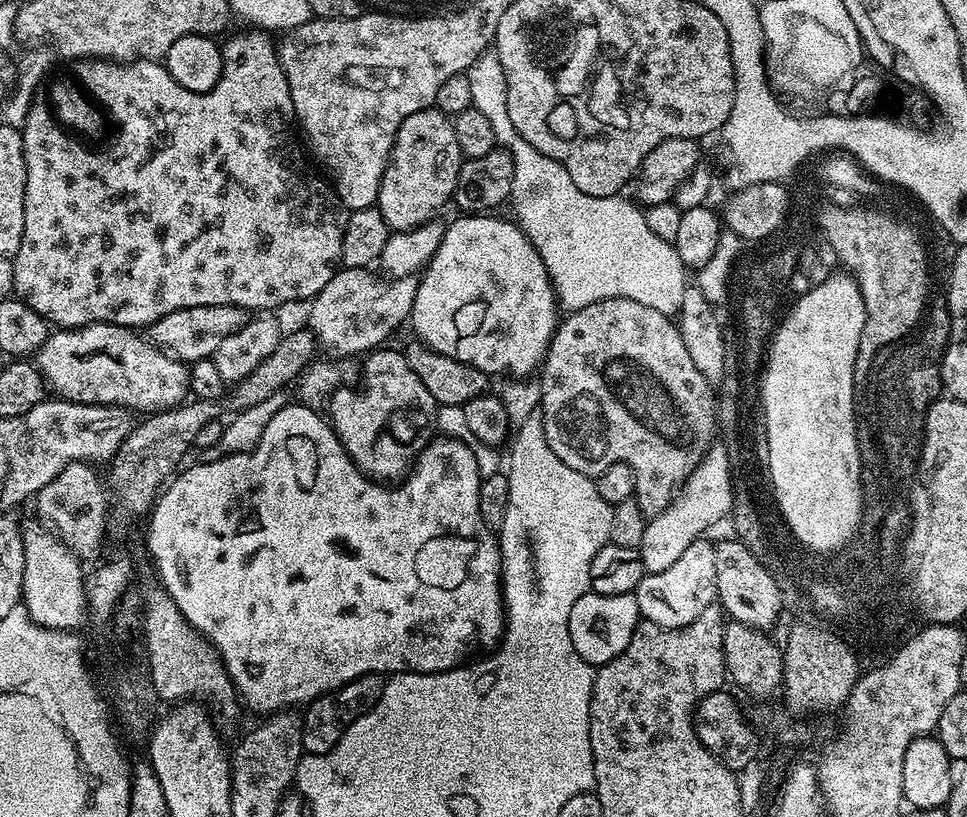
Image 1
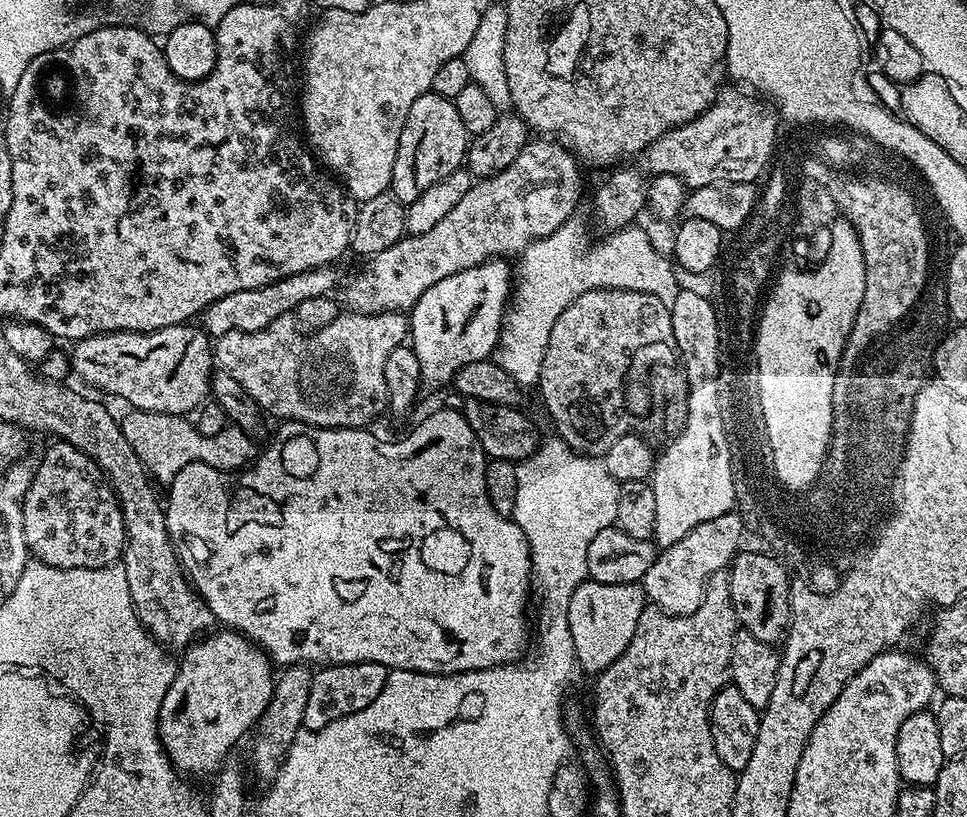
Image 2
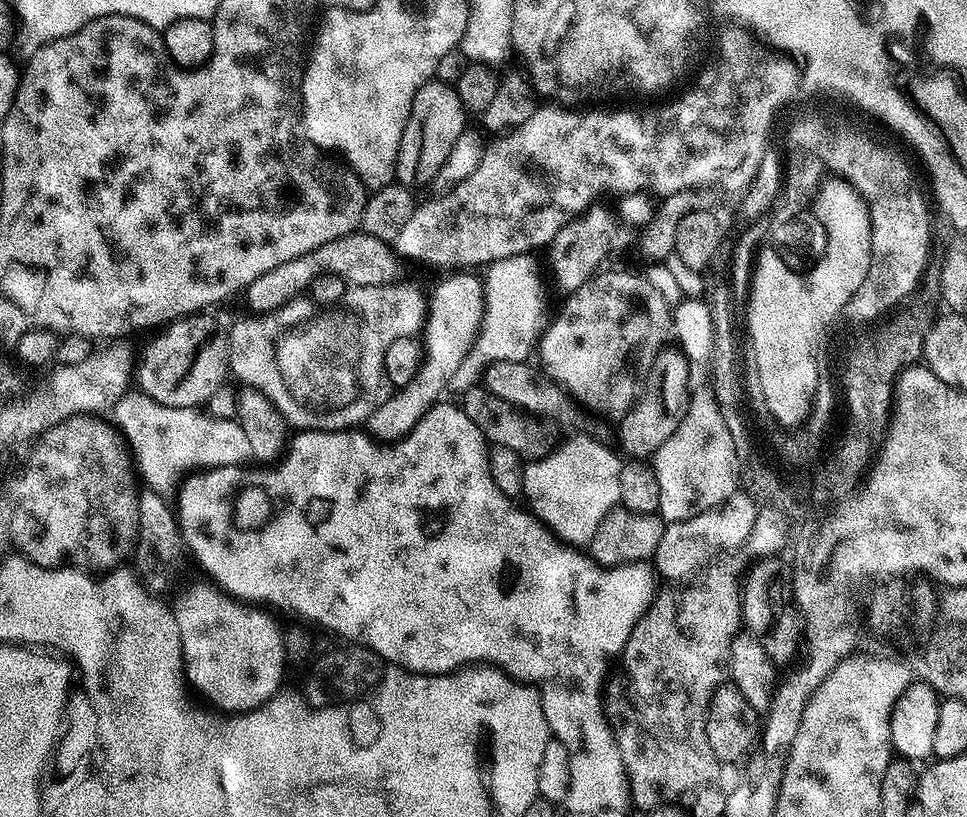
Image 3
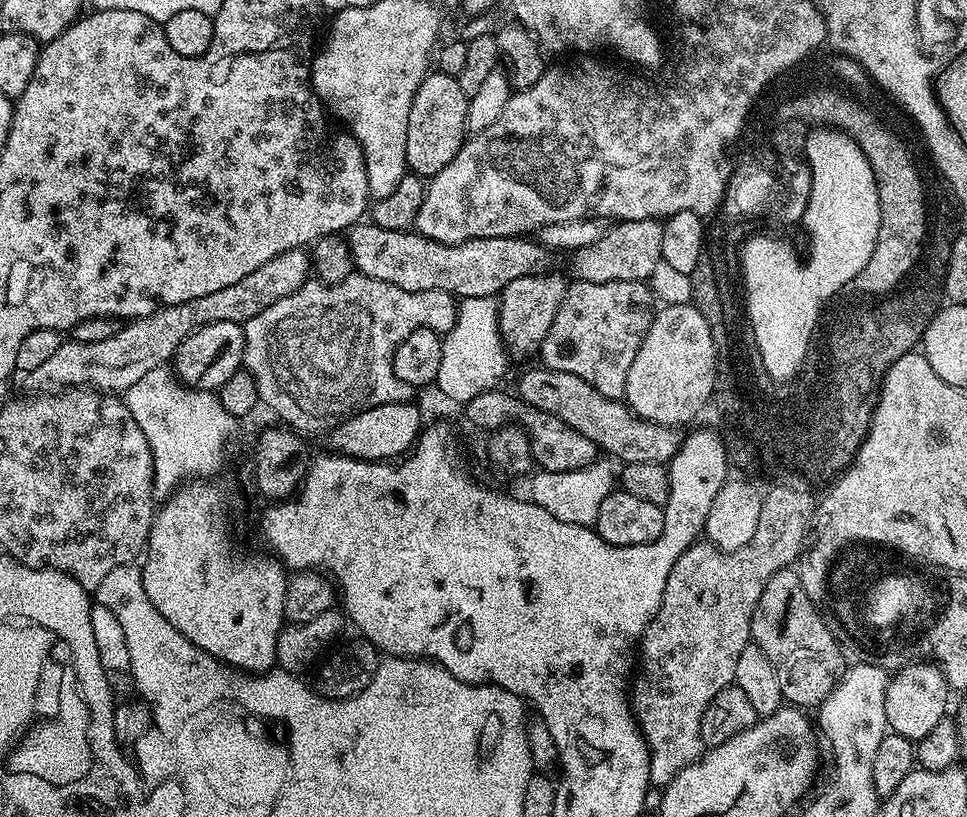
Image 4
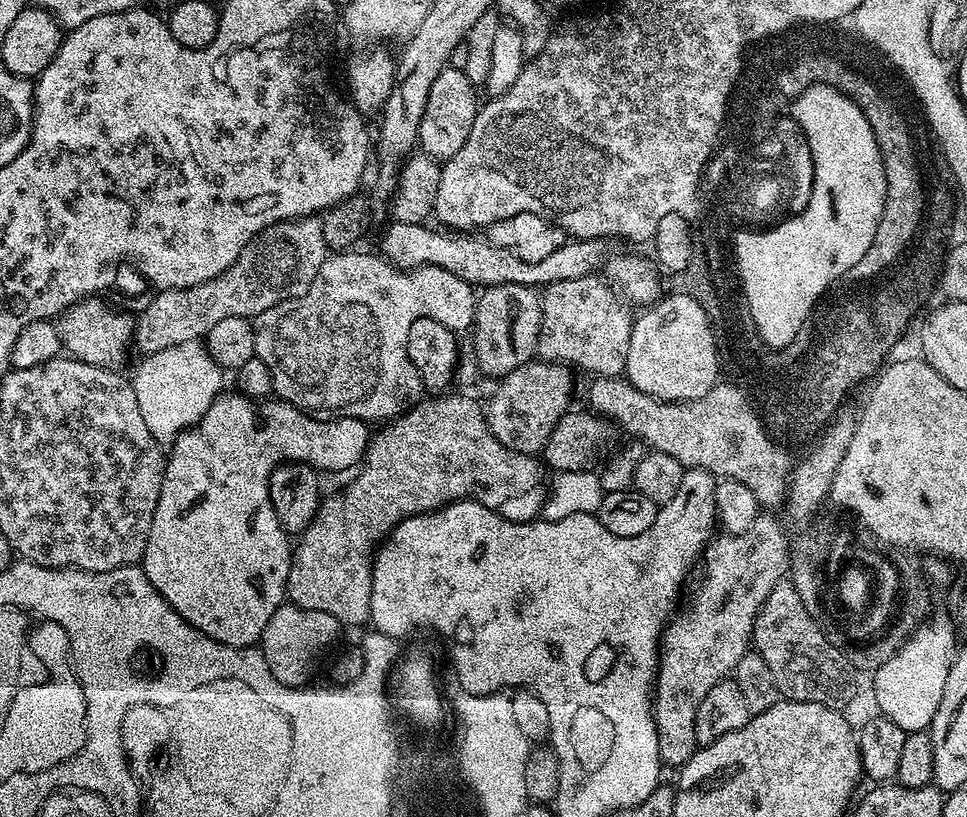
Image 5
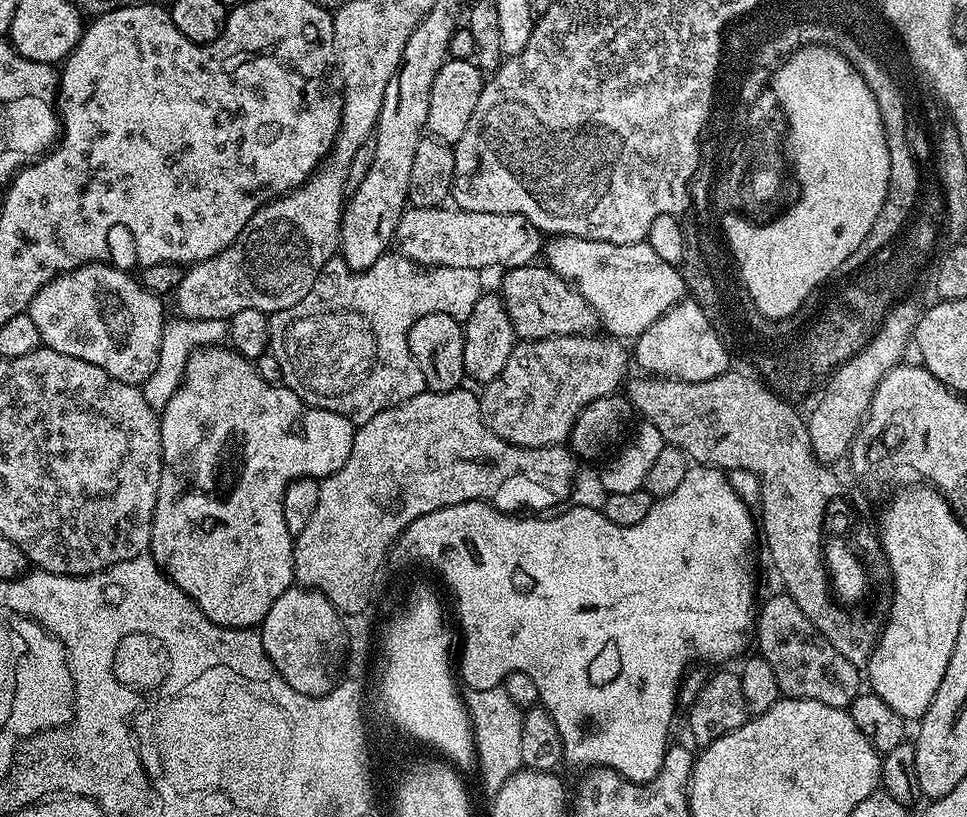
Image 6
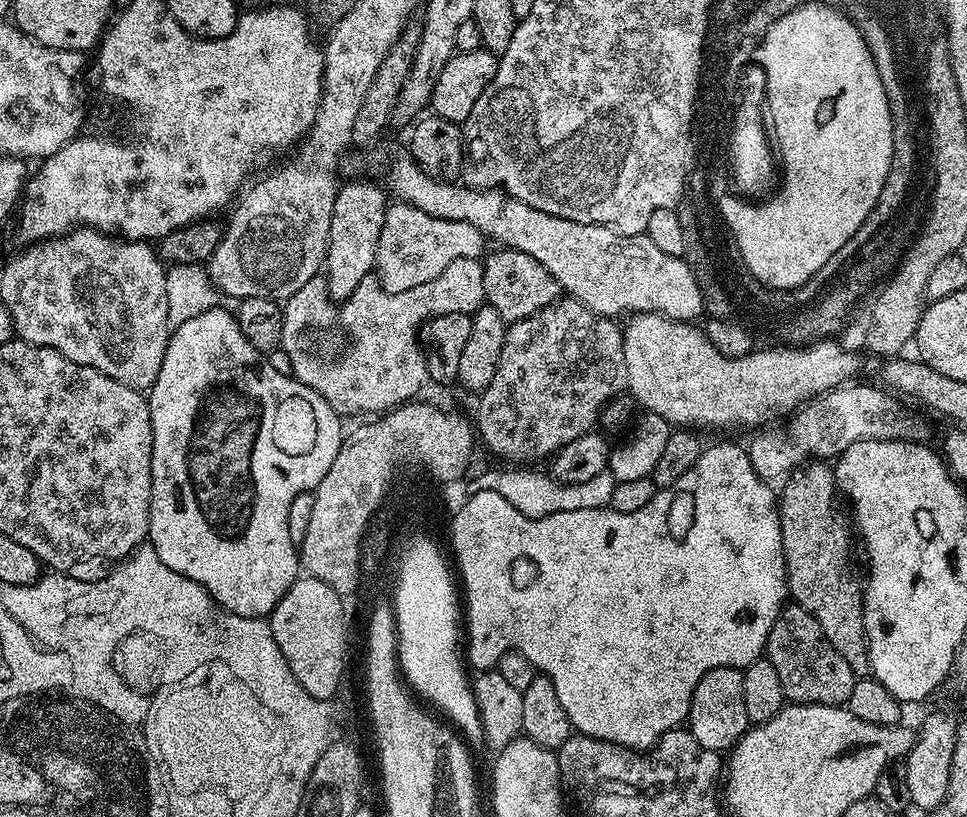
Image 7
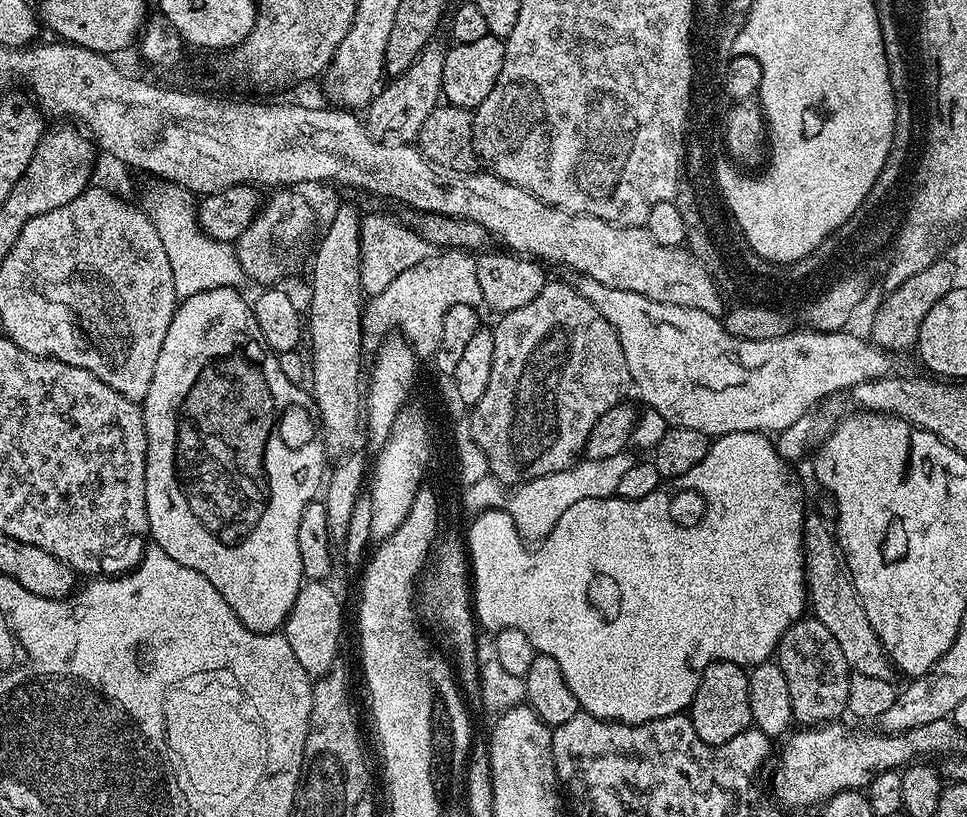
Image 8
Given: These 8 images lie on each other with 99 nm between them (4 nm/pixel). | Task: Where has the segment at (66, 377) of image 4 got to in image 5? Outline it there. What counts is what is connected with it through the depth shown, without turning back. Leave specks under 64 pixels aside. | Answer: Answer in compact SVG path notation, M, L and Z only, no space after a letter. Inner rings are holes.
M317 217L277 221L252 239L234 266L216 278L198 286L157 291L144 313L135 317L135 351L153 356L175 344L207 337L209 330L225 318L255 318L282 301L295 300L306 294L327 257L328 249Z

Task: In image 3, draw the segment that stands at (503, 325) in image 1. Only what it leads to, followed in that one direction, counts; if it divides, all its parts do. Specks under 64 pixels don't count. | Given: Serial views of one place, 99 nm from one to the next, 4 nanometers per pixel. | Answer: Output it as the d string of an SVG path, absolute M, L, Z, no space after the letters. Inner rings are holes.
M454 274L433 290L428 300L428 315L422 329L424 363L410 383L397 387L382 406L366 421L367 431L377 442L395 442L409 436L418 422L441 399L452 381L452 374L467 355L483 313L484 286L478 275L464 278Z

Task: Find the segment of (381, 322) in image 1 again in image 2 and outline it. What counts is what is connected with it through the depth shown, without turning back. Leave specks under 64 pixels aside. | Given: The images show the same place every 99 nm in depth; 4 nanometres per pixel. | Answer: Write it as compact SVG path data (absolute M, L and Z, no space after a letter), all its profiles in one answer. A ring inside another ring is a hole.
M532 138L525 144L523 150L514 158L514 162L510 162L510 166L506 166L506 170L502 170L493 176L485 176L477 179L473 183L470 190L466 190L465 196L460 199L458 206L454 206L454 210L450 210L450 214L446 214L446 218L442 218L442 222L437 222L433 228L426 230L417 236L408 234L404 239L399 240L394 246L390 246L386 250L382 250L382 254L371 257L367 261L368 264L348 285L344 288L344 300L342 304L349 312L361 312L362 314L374 314L375 312L404 312L411 310L418 302L418 298L422 298L422 294L426 294L426 290L430 290L430 286L434 286L438 282L442 282L442 278L450 278L450 274L458 274L467 268L473 268L479 264L484 264L488 260L497 258L512 258L524 251L534 240L544 240L551 237L554 230L558 230L568 220L573 219L576 207L580 204L580 168L575 156L564 147L563 143L557 142L552 138Z

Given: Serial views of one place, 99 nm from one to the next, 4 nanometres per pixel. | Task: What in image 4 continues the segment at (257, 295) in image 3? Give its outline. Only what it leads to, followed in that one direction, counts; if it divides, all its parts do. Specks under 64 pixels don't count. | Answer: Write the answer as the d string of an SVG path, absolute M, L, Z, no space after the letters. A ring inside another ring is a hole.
M361 222L347 229L346 239L355 271L411 292L434 290L451 292L457 298L495 297L506 285L514 282L514 278L539 276L550 268L549 249L524 236L443 244L421 236L415 230L382 230L382 226L377 224Z

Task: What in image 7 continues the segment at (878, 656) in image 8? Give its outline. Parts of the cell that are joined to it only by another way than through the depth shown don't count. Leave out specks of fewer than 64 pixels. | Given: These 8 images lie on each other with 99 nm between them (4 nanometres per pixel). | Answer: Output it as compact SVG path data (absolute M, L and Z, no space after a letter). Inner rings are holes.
M808 462L796 468L783 481L784 489L778 492L780 510L780 537L784 551L784 565L788 575L788 595L802 610L806 610L822 626L822 634L850 662L850 670L857 674L869 671L868 666L868 635L864 629L864 593L860 591L853 575L844 565L844 535L849 532L845 525L836 521L832 513L832 495L837 495L838 485L833 469L824 462Z

